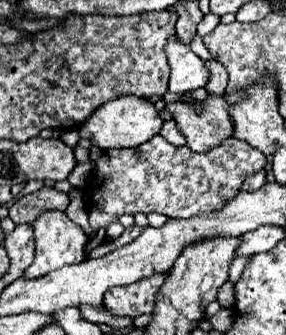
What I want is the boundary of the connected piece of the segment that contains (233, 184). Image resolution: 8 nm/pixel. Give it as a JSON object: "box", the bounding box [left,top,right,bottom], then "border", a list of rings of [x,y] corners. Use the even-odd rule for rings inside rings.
{"box":[89,134,267,232],"border":[[[155,134],[151,140],[147,140],[143,146],[135,148],[113,148],[105,150],[101,158],[95,162],[95,176],[89,184],[89,224],[93,232],[99,228],[107,228],[109,224],[117,222],[123,214],[135,216],[137,212],[149,214],[149,212],[159,212],[169,218],[191,218],[197,214],[213,214],[223,210],[223,206],[235,198],[241,192],[241,184],[245,178],[253,176],[255,172],[263,170],[267,164],[267,158],[257,150],[257,158],[251,158],[251,152],[255,148],[239,138],[227,138],[223,144],[207,150],[207,152],[193,152],[191,148],[173,148],[161,134]]]}

